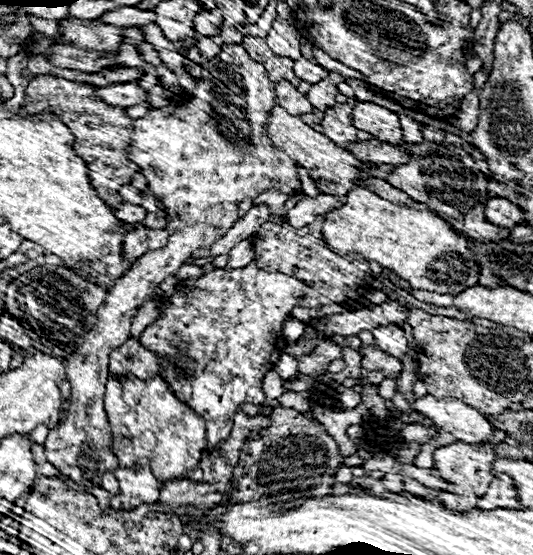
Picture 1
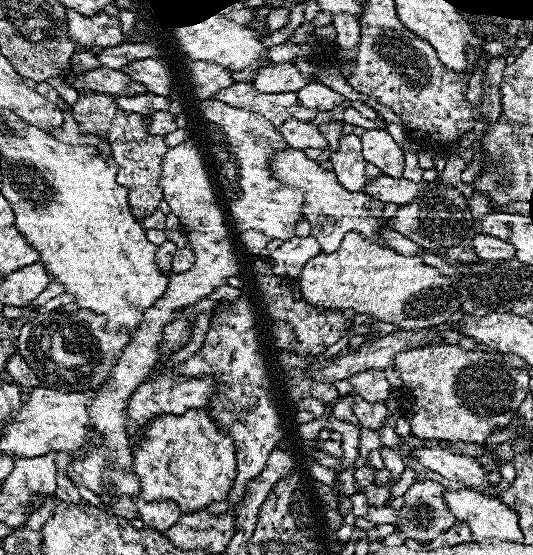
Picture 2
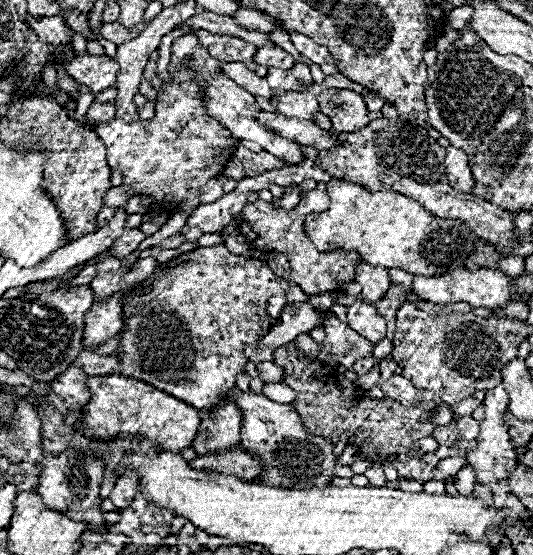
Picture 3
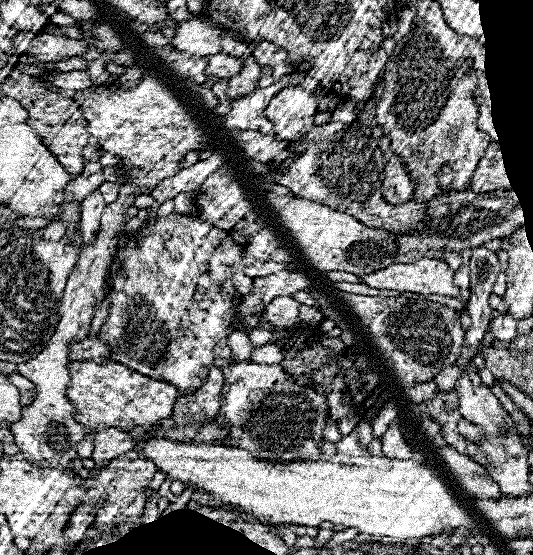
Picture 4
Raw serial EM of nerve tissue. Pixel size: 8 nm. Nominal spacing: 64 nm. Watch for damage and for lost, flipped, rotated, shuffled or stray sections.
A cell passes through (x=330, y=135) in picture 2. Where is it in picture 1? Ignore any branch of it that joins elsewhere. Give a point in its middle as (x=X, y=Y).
(x=323, y=95)

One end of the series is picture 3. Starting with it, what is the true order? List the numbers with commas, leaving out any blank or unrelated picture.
3, 4, 1, 2

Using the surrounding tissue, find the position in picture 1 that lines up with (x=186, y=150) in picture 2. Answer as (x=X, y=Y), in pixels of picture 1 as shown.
(x=160, y=119)

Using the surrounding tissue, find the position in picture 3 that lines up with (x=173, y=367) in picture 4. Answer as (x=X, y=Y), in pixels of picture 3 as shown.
(x=197, y=386)

